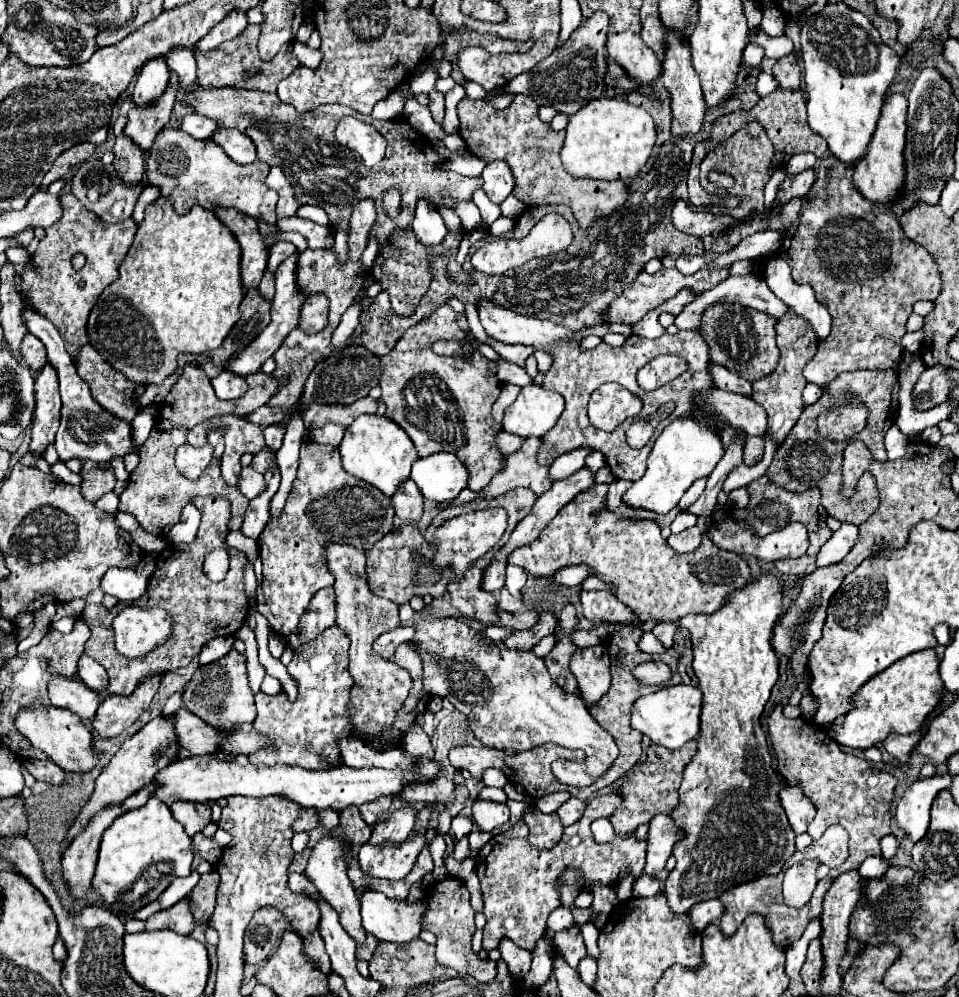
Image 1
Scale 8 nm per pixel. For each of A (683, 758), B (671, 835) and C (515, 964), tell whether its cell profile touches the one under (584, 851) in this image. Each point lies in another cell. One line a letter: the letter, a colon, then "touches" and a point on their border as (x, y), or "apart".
A: touches (618, 806)
B: touches (645, 857)
C: touches (514, 943)

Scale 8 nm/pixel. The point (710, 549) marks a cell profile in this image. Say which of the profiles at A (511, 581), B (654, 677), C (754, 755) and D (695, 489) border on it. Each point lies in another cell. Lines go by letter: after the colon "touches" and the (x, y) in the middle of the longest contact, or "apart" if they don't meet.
A: touches (518, 566)
B: apart
C: touches (718, 608)
D: apart

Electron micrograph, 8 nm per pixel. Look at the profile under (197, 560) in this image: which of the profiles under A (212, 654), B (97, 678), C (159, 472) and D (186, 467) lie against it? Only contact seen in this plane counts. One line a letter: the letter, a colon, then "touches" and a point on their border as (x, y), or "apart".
A: touches (213, 638)
B: touches (101, 666)
C: touches (214, 495)
D: apart

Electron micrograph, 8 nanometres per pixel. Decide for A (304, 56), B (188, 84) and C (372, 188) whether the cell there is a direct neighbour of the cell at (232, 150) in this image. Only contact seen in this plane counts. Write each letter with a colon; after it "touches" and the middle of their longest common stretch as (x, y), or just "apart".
A: apart
B: apart
C: touches (243, 134)

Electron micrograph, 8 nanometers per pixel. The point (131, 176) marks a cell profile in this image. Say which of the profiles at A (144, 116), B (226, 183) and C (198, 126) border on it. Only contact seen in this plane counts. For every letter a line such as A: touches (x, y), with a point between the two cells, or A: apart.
A: touches (134, 143)
B: touches (144, 163)
C: apart

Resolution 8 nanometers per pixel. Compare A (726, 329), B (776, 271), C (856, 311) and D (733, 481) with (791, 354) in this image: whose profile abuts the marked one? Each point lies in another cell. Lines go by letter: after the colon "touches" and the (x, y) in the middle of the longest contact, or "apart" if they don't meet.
A: touches (778, 351)
B: touches (805, 320)
C: touches (809, 360)
D: touches (772, 441)

